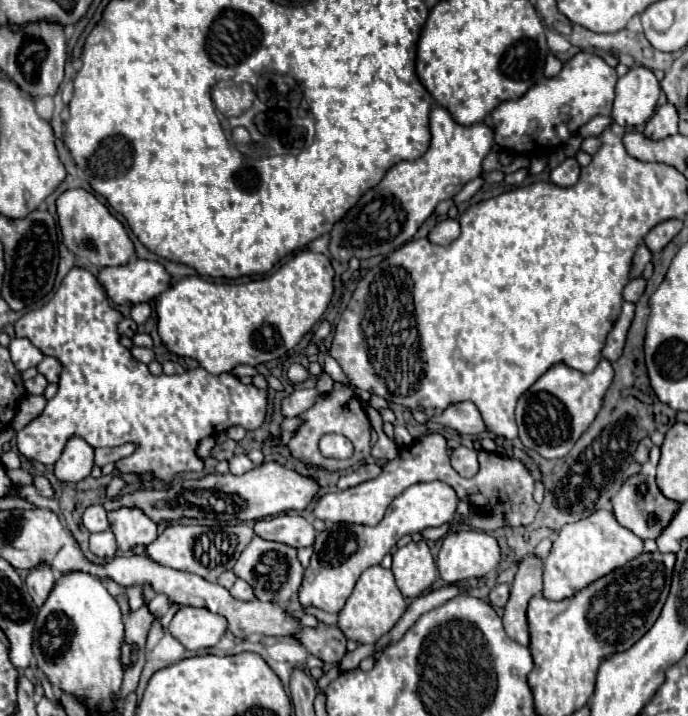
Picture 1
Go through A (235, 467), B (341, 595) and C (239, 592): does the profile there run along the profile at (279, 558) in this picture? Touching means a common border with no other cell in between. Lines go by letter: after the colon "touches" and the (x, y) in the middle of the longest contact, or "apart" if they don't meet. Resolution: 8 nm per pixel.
A: apart
B: touches (301, 580)
C: touches (248, 584)

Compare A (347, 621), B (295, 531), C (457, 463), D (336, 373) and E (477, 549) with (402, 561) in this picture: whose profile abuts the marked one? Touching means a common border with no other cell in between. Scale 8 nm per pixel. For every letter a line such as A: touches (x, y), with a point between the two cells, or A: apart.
A: touches (396, 583)
B: apart
C: apart
D: apart
E: touches (437, 568)

